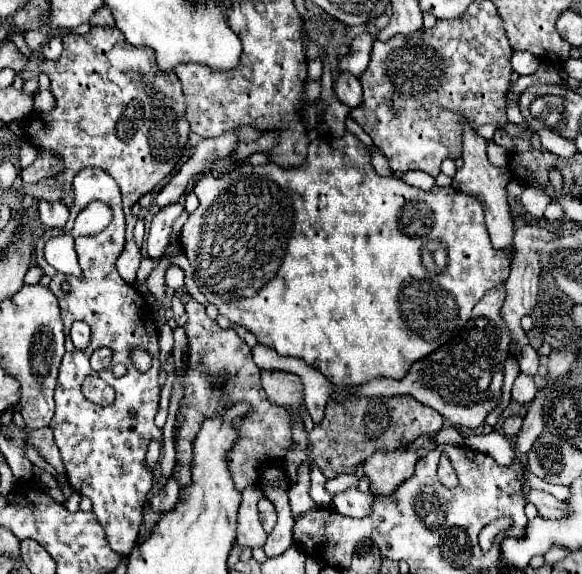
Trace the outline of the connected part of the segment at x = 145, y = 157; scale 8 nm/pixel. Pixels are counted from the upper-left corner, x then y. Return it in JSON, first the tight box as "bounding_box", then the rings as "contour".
{"bounding_box":[24,26,190,284],"contour":[[[92,26],[88,34],[66,34],[62,38],[64,50],[58,60],[44,60],[42,70],[50,78],[50,92],[56,98],[56,106],[48,114],[32,112],[24,120],[26,136],[30,142],[40,146],[40,150],[50,150],[62,156],[64,170],[56,176],[58,182],[64,182],[64,204],[71,207],[74,202],[72,180],[82,168],[102,168],[110,174],[122,192],[122,206],[126,216],[126,246],[120,254],[116,268],[124,282],[134,284],[136,270],[140,266],[140,248],[134,242],[134,224],[136,216],[130,212],[132,204],[146,192],[158,188],[172,172],[178,160],[184,154],[190,126],[184,112],[184,94],[182,84],[172,72],[162,72],[156,68],[154,52],[148,46],[132,46],[126,42],[124,34],[114,26]]]}

